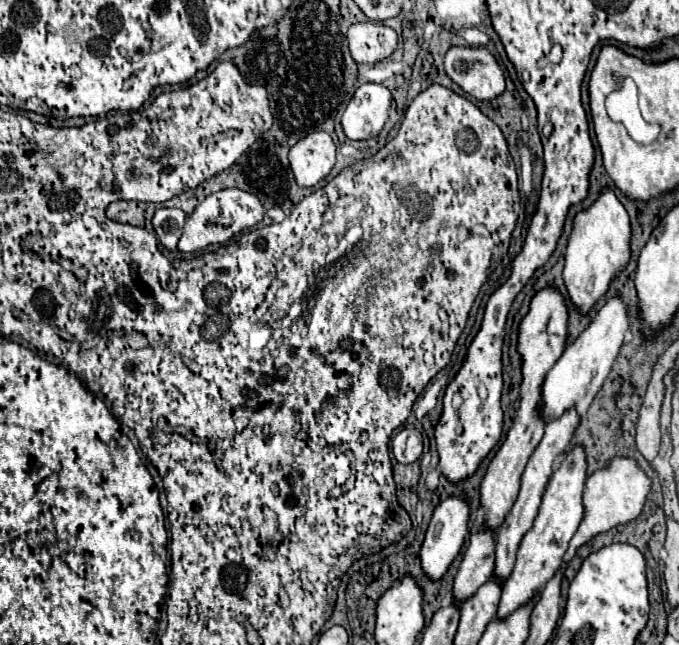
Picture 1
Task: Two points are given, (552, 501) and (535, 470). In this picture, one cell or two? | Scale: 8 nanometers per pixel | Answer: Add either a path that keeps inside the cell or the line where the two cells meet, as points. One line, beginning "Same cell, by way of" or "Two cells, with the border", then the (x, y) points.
Two cells, with the border (528, 533), (540, 510), (542, 497), (553, 475), (553, 470), (556, 468), (556, 463), (569, 449)

